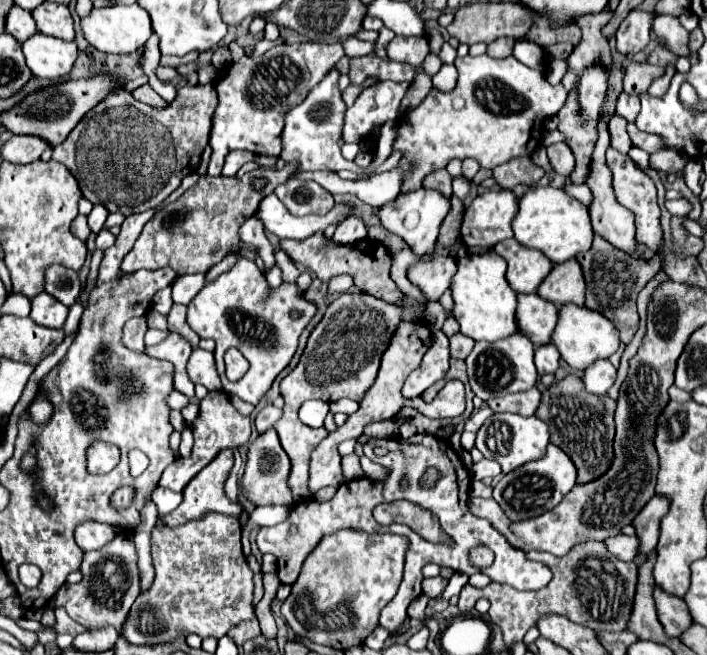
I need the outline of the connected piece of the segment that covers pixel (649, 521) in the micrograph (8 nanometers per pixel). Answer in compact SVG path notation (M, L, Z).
M653 496L639 512L639 516L635 516L635 520L631 522L631 526L635 528L635 536L639 538L639 556L635 556L633 560L637 568L655 550L659 538L659 520L667 510L669 510L669 500L665 500L663 496Z

